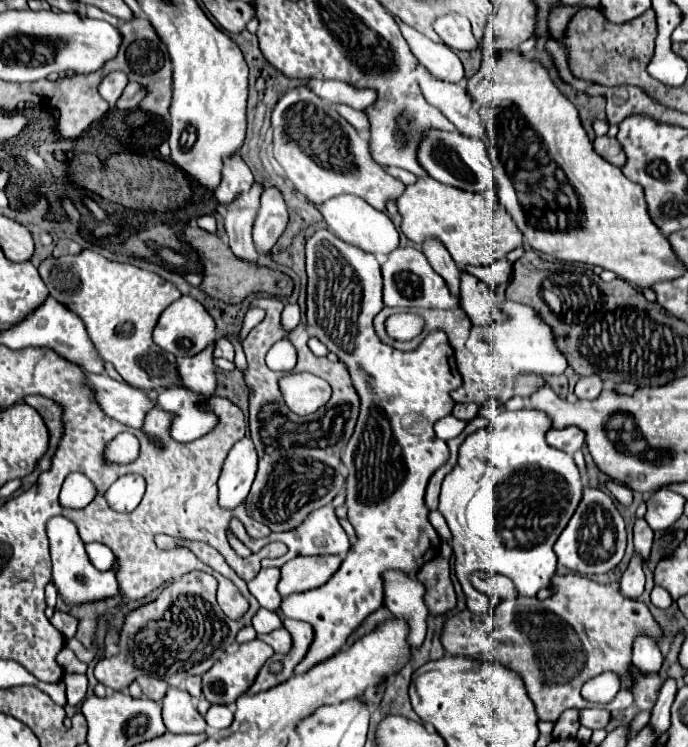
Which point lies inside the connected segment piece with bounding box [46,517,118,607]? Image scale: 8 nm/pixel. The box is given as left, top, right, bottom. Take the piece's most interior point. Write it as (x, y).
(77, 580)

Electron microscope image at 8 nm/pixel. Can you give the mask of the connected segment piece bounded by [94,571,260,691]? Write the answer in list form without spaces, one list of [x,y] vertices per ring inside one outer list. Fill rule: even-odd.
[[[192,571],[186,573],[182,579],[164,587],[154,601],[130,611],[120,631],[120,641],[118,641],[120,653],[116,657],[100,659],[94,667],[94,677],[108,689],[122,691],[140,675],[164,679],[168,685],[178,687],[186,677],[206,673],[234,643],[236,633],[244,625],[250,625],[250,619],[260,607],[258,601],[248,593],[250,611],[240,619],[232,621],[220,611],[216,603],[216,587],[218,581],[212,575]],[[174,603],[176,603],[176,619],[174,617],[170,619],[168,613],[172,613],[170,607]]]

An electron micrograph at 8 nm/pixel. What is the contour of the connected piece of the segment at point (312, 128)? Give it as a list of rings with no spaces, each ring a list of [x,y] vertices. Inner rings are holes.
[[[304,85],[280,97],[272,111],[272,131],[274,159],[284,169],[292,189],[312,205],[320,205],[342,193],[356,193],[368,205],[384,211],[384,203],[404,191],[404,185],[370,157],[368,139],[340,117],[330,103],[316,97]]]

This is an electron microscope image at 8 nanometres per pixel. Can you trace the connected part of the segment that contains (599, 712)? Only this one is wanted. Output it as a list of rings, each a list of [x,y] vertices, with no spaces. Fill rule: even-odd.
[[[592,707],[592,709],[580,709],[580,723],[588,729],[604,729],[610,721],[610,713],[606,709],[600,707]]]

